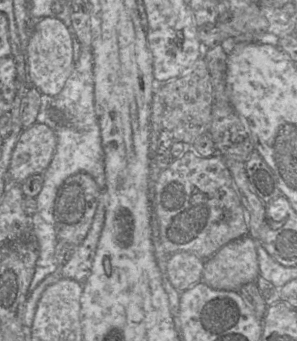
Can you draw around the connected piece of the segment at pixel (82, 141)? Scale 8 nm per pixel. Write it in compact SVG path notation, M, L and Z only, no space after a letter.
M81 46L78 61L56 96L42 95L41 110L37 122L48 125L56 135L56 149L49 166L43 172L42 189L35 197L36 212L31 217L31 233L37 240L39 256L35 272L28 288L30 295L48 275L59 272L60 265L55 257L58 238L55 230L54 201L59 187L76 173L89 174L101 190L105 187L104 153L101 145L100 128L94 106L93 56L91 46Z

